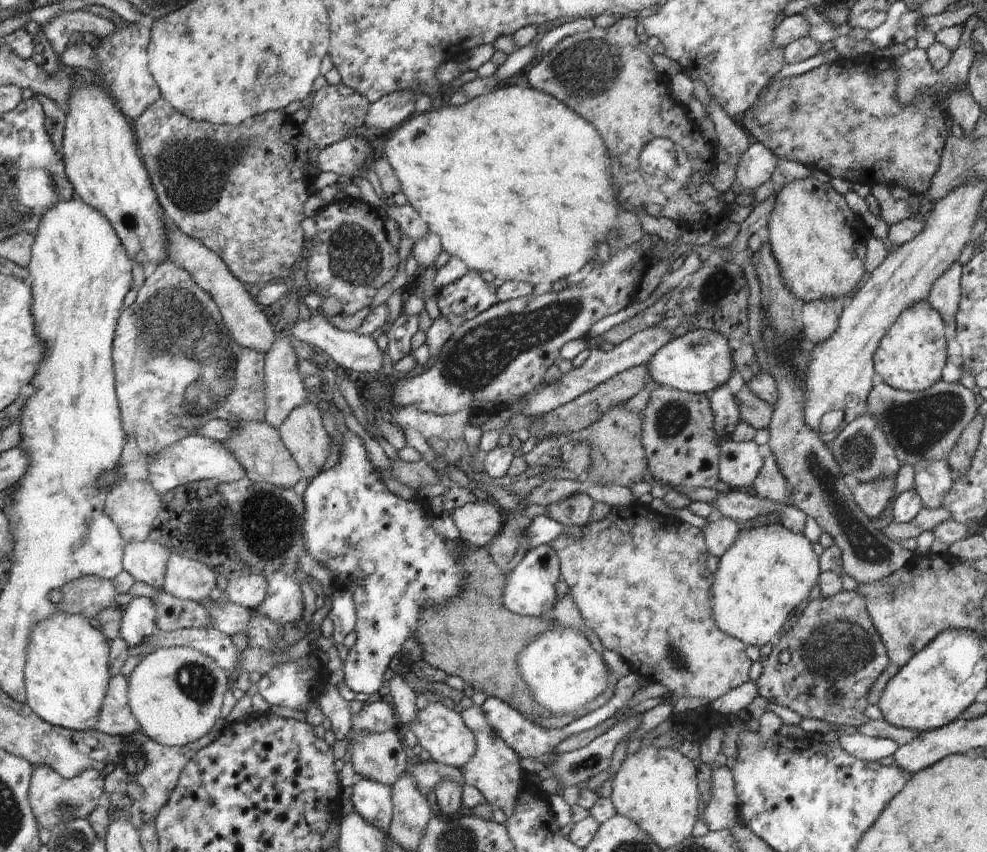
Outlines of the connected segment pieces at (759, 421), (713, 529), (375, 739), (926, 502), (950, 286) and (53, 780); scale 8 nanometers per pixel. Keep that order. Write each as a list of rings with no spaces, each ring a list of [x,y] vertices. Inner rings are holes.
[[[746,384],[734,393],[734,398],[741,422],[746,422],[756,430],[768,428],[774,406],[758,398]]]
[[[723,516],[715,522],[708,522],[708,527],[702,532],[709,553],[720,558],[734,544],[739,533],[739,524],[730,517]]]
[[[350,730],[347,738],[352,743],[352,763],[358,778],[365,778],[389,787],[399,779],[408,764],[404,752],[404,742],[397,733],[397,730],[378,734],[354,733]]]
[[[947,459],[917,465],[915,491],[924,508],[940,508],[943,496],[951,489],[959,474],[948,466]]]
[[[956,261],[945,274],[932,285],[928,304],[942,317],[944,324],[954,322],[961,297],[961,274],[963,266]]]
[[[86,764],[86,770],[71,779],[65,779],[54,769],[42,765],[34,768],[30,781],[29,801],[39,829],[51,827],[72,819],[86,819],[98,806],[98,798],[105,792],[102,775]]]

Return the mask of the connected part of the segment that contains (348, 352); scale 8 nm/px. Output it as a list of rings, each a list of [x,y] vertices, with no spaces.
[[[314,311],[314,318],[310,318],[310,320],[298,319],[291,334],[302,343],[320,347],[342,368],[343,372],[348,373],[356,370],[356,372],[362,372],[362,374],[372,374],[372,372],[382,370],[382,364],[384,364],[383,352],[380,351],[372,337],[359,335],[354,331],[341,331],[334,327],[320,311]]]

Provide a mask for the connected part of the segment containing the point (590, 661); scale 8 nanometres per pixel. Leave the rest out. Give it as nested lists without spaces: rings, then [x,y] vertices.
[[[555,624],[551,631],[541,633],[517,654],[519,671],[530,687],[533,699],[557,716],[572,714],[592,702],[598,694],[612,685],[606,675],[602,656],[594,650],[586,637],[576,629]]]

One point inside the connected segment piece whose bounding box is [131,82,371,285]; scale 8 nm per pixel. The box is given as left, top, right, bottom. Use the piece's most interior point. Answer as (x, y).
(240, 190)

